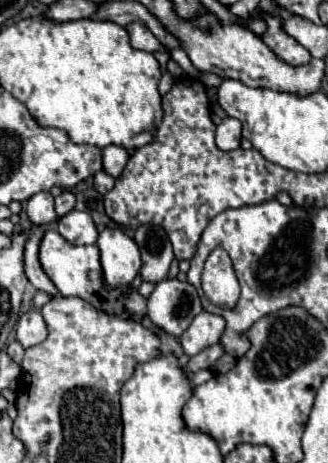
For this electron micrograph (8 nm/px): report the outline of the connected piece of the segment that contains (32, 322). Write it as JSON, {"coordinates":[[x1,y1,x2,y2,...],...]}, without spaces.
{"coordinates":[[35,309,23,313,17,323,17,341,25,349,29,349,33,345,39,345,45,337,47,337,47,329,45,329,45,321,41,313]]}

